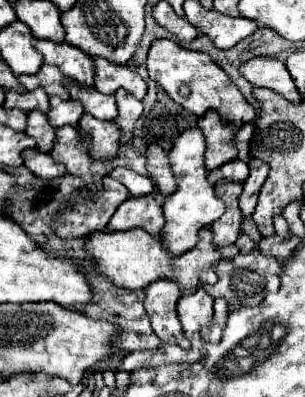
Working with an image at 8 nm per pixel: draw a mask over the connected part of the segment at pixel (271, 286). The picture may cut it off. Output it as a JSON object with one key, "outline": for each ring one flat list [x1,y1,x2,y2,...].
{"outline":[[248,252,248,254,238,254,232,262,222,260,216,266,216,274,218,274,218,282,208,286,208,294,212,298,220,298,224,296,228,300,228,304,232,306,256,306,264,300,266,292,270,290,278,290,280,280,278,280,278,272,280,272,280,264,276,262,276,258,272,256,258,256,256,252]]}

